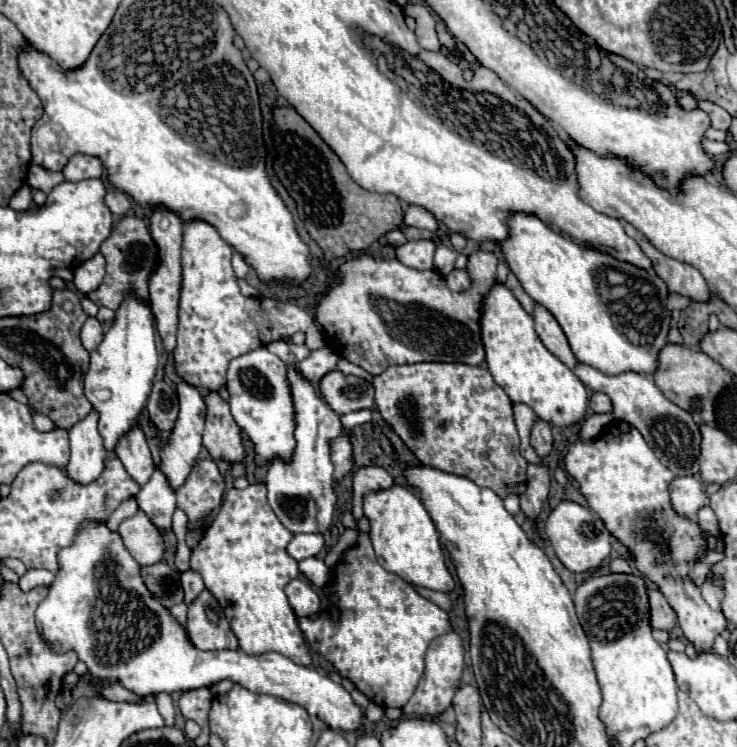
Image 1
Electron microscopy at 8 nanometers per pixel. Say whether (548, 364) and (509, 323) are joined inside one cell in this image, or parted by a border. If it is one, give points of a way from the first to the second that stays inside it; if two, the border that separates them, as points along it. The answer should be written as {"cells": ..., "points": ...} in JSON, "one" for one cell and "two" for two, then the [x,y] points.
{"cells":"one","points":[[528,369]]}

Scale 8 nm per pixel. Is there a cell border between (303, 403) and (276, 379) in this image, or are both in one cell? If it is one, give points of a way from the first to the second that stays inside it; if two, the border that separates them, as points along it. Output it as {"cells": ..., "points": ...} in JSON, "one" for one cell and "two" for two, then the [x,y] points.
{"cells":"two","points":[[268,465],[269,462],[279,458],[285,459],[288,462],[295,449],[295,409],[287,382],[287,364]]}

